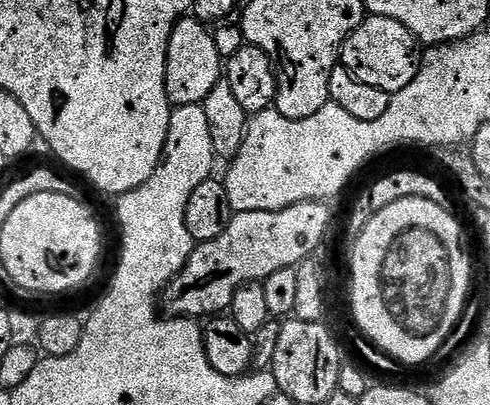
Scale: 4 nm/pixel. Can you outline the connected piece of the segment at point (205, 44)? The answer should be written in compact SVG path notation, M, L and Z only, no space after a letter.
M193 16L180 19L168 40L166 57L166 87L171 107L201 104L223 78L224 60L216 50L211 27Z

